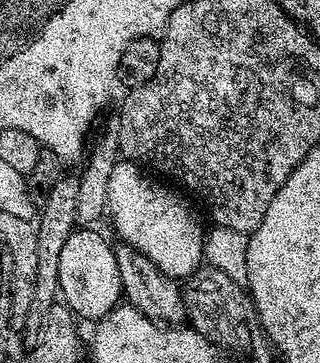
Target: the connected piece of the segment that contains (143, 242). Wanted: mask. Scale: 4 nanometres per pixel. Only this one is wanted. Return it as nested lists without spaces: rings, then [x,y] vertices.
[[[120,159],[113,166],[113,174],[109,174],[107,199],[109,220],[115,223],[119,231],[118,239],[122,243],[145,254],[145,258],[149,258],[149,262],[153,262],[153,266],[159,267],[165,275],[186,278],[204,263],[205,228],[199,225],[198,218],[187,209],[186,202],[182,200],[184,197],[178,191],[170,192],[166,183],[150,178],[155,179],[132,160]]]

